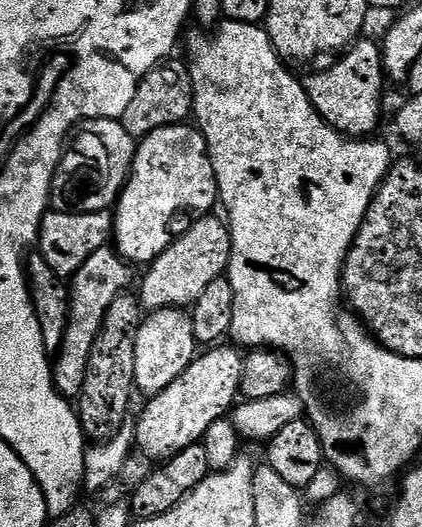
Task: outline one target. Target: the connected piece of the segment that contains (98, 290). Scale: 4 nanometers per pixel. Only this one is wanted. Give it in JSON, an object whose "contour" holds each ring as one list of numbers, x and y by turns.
{"contour":[[112,245,99,248,99,252,91,255,91,260,79,268,79,272,71,279,69,299,71,300,71,316,65,344,59,351,61,359,51,366,53,388,66,400,80,399,83,392,83,380,87,380,87,364,91,360,91,350,95,348,95,340,103,328,103,320,107,310,120,294,130,289,129,281,133,274,130,263,126,262]]}

